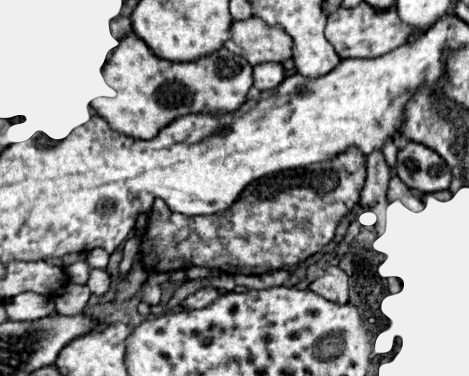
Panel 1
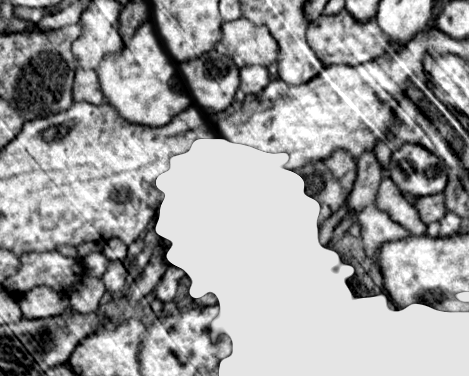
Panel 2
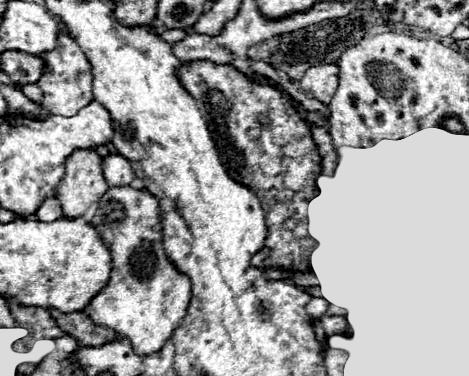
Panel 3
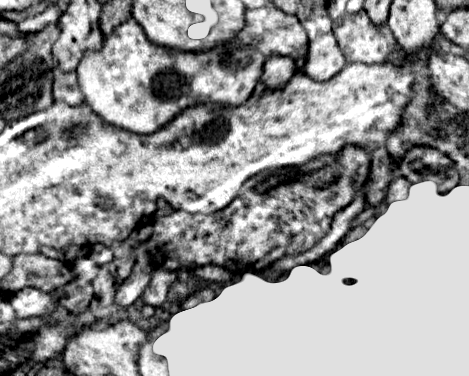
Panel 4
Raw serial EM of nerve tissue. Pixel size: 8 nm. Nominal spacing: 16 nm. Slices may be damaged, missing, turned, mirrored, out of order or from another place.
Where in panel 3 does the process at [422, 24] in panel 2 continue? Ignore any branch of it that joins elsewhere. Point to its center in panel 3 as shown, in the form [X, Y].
[28, 26]

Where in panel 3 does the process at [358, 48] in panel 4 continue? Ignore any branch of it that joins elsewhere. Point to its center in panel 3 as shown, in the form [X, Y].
[67, 83]

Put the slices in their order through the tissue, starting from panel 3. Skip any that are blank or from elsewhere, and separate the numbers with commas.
3, 1, 2, 4

